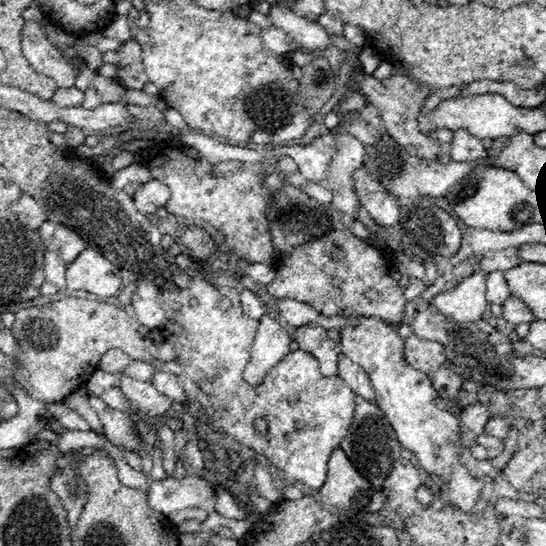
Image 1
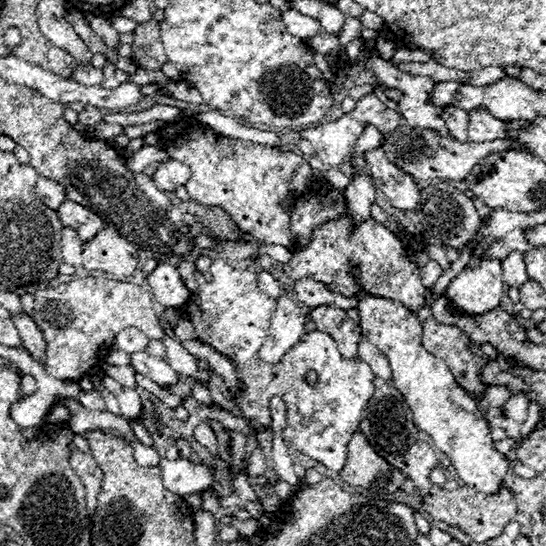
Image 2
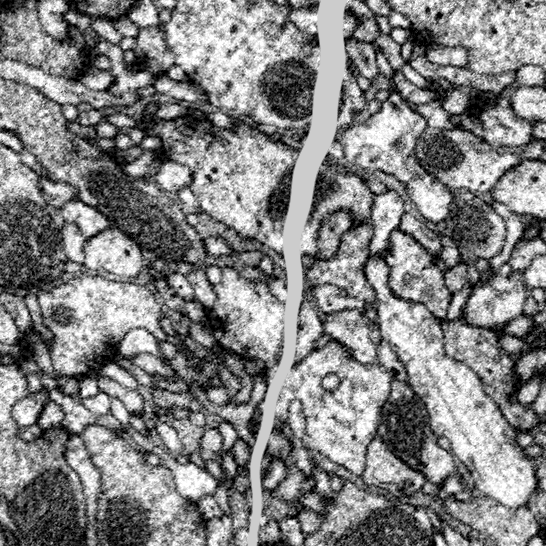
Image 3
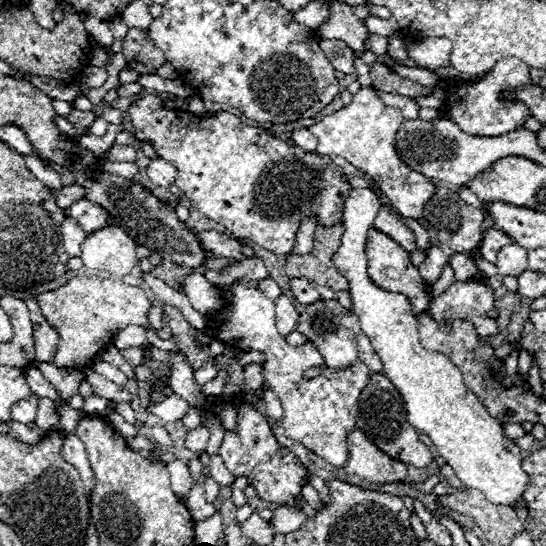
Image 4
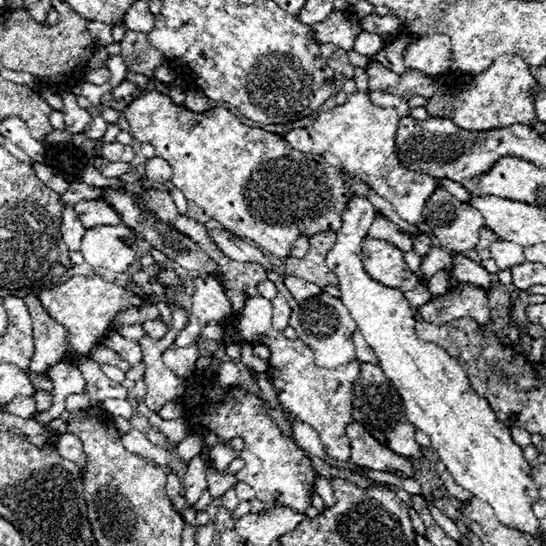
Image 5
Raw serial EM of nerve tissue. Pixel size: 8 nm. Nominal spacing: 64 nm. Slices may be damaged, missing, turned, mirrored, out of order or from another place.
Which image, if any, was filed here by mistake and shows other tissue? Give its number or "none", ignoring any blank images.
none

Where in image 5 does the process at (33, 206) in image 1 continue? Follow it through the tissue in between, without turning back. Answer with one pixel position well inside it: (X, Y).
(78, 192)

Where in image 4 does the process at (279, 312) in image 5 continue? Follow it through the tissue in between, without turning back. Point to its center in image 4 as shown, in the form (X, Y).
(287, 317)

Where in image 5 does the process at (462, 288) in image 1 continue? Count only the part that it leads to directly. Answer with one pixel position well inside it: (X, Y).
(465, 300)

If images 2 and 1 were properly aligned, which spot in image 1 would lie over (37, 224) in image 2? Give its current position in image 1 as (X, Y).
(21, 243)

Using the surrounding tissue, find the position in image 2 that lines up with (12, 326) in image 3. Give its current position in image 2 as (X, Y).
(9, 326)

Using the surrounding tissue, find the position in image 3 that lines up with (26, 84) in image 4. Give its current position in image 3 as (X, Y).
(28, 84)

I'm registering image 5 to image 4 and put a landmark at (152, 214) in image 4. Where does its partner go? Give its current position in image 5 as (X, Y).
(151, 214)

